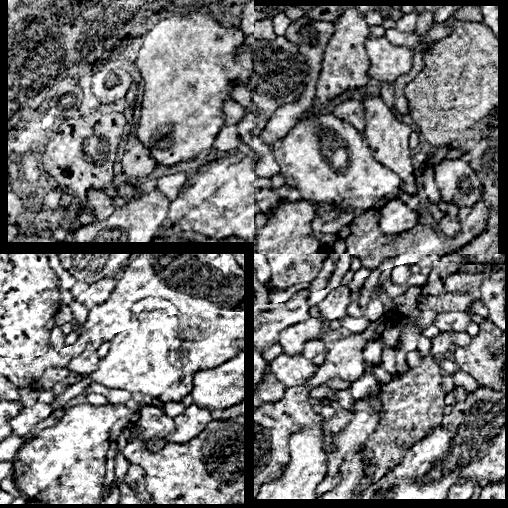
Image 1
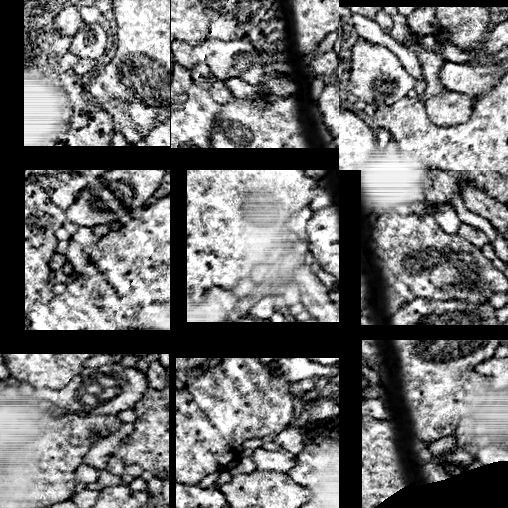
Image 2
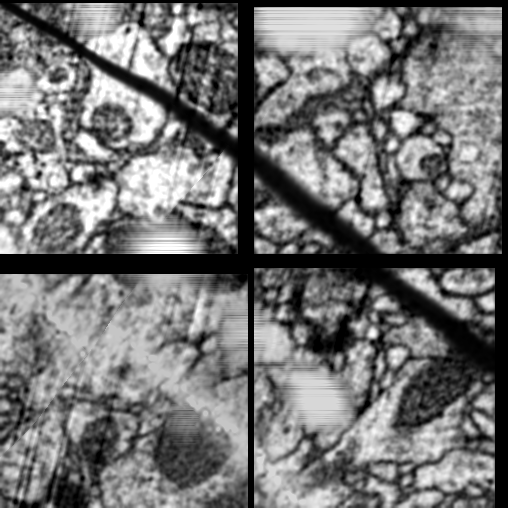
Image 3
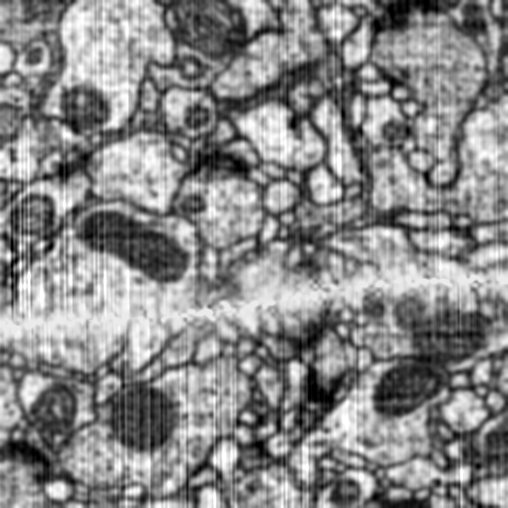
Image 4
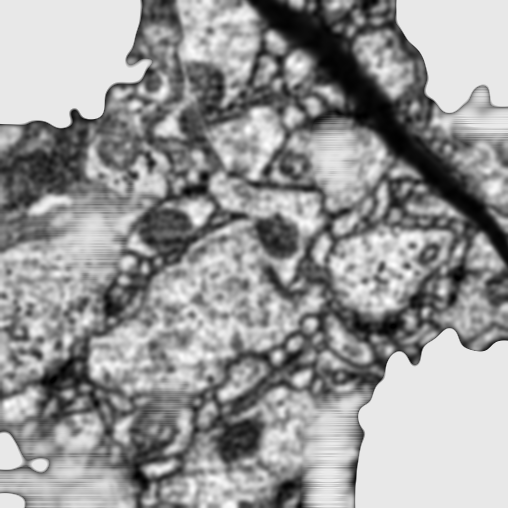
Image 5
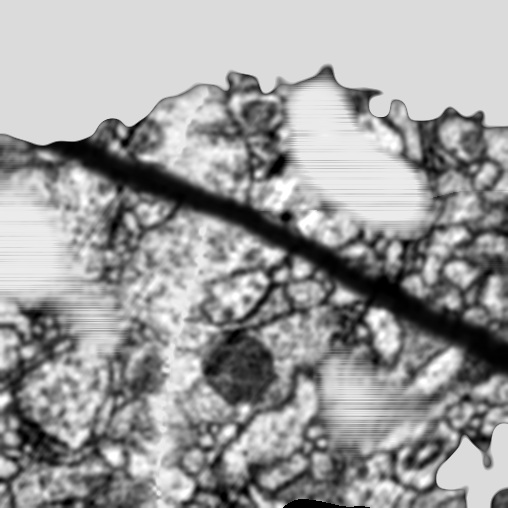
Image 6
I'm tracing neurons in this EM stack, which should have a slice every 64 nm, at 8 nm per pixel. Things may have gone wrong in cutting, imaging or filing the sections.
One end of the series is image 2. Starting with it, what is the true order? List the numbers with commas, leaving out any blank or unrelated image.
2, 5, 4, 3, 6, 1

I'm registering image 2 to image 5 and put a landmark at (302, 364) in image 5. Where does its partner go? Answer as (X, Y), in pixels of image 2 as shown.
(267, 291)

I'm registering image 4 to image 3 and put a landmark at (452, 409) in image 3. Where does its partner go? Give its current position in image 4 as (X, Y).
(417, 411)

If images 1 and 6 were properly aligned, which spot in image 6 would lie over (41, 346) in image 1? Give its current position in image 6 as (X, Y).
(93, 265)

